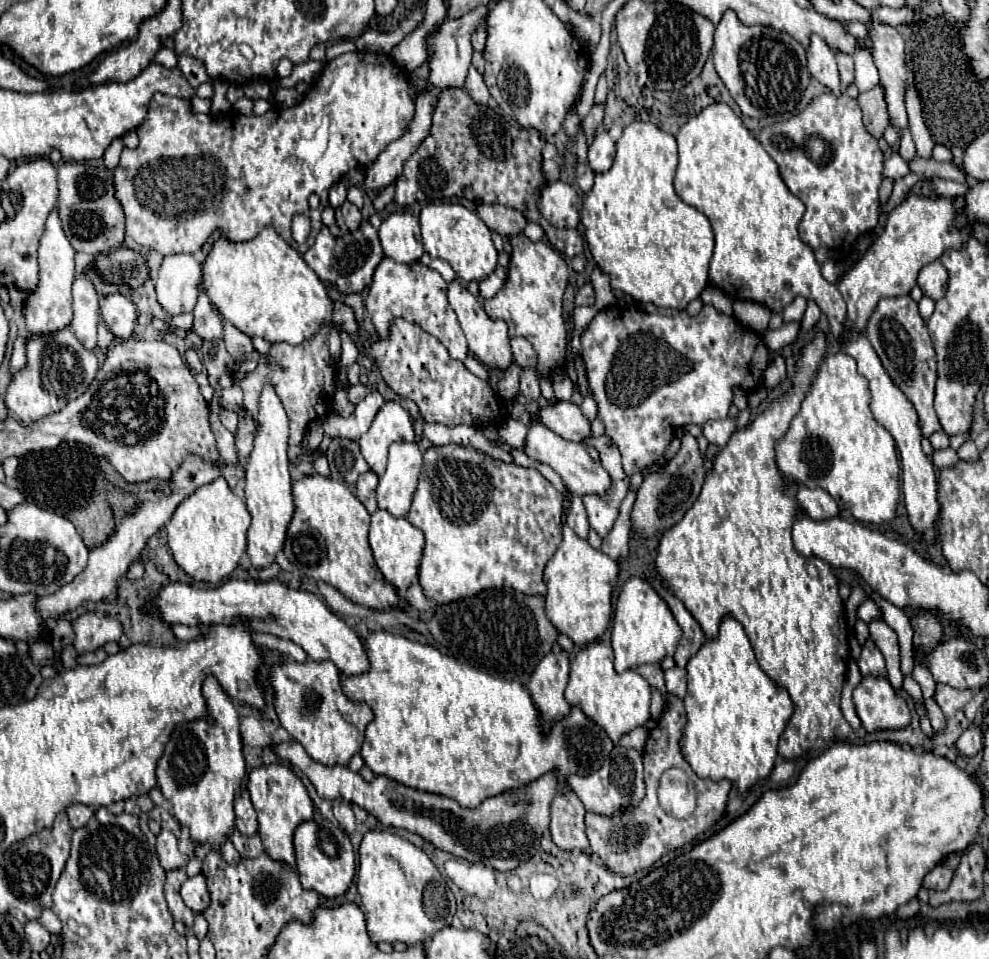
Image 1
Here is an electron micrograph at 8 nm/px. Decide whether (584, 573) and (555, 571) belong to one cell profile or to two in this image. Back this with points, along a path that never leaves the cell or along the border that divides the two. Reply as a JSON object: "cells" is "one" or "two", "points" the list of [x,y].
{"cells":"one","points":[[568,565]]}

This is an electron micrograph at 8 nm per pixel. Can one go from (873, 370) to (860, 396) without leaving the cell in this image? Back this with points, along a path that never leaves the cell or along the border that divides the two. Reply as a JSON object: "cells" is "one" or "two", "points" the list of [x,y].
{"cells":"two","points":[[839,349],[856,360],[858,372],[867,378],[871,392],[870,410],[874,418],[894,437],[901,465]]}

